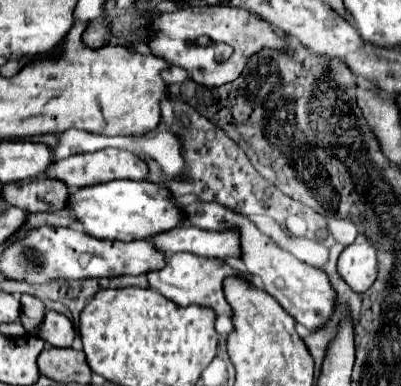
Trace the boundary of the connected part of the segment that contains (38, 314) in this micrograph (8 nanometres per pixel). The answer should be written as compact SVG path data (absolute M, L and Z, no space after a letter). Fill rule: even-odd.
M33 295L21 297L21 319L19 319L19 323L25 327L25 331L29 335L37 335L45 313L47 313L47 309L45 309L41 299L37 299Z

